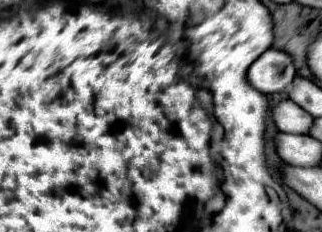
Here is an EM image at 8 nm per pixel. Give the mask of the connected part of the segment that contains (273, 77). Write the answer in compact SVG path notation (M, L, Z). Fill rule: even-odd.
M269 48L265 50L247 70L247 80L249 84L263 92L263 94L273 94L273 92L283 92L295 78L295 66L289 54Z

